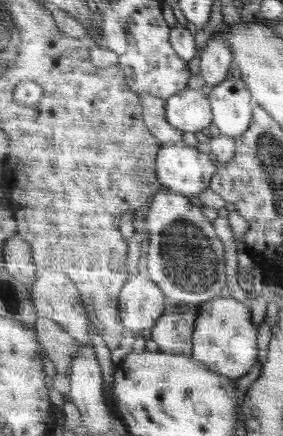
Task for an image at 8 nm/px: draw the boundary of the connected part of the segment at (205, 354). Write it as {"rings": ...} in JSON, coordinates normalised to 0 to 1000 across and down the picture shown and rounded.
{"rings":[[[799,674],[707,702],[686,768],[686,819],[749,849],[830,872],[873,860],[915,823],[915,750],[894,741],[880,697]]]}

